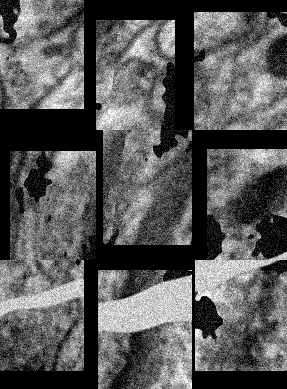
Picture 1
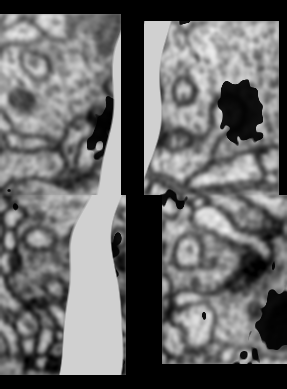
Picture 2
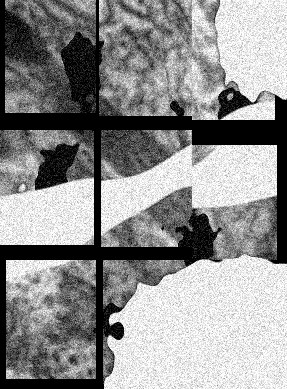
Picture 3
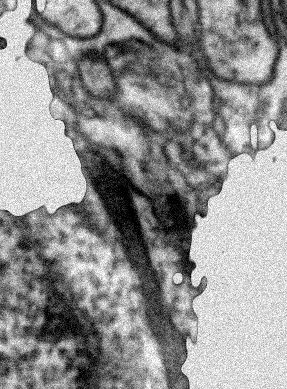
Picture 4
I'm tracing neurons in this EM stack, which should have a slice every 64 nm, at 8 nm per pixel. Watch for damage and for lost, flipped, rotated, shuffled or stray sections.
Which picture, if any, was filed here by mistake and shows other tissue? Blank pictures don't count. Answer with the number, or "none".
2

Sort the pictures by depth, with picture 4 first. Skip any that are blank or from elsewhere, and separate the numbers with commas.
4, 1, 3

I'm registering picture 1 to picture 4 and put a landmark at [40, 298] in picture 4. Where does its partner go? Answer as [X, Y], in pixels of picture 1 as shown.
[254, 327]

